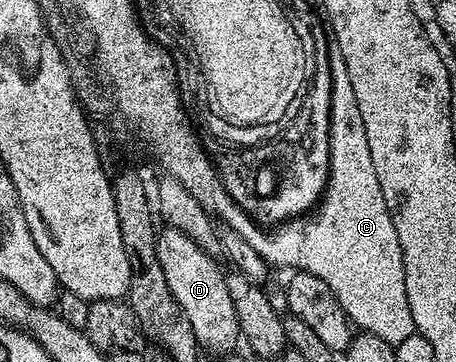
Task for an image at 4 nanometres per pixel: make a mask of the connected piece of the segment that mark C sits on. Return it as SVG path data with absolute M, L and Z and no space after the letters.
M323 26L319 28L322 37L327 41L327 49L329 50L329 70L331 71L331 165L329 166L329 174L327 175L327 188L317 207L310 214L304 215L302 218L292 218L276 227L274 230L268 230L266 227L260 226L239 207L238 204L227 195L225 186L219 180L219 173L213 167L213 160L210 155L203 153L203 148L199 144L195 144L195 124L192 117L188 115L185 122L173 120L171 126L167 128L167 132L171 132L171 140L179 140L179 160L177 162L165 162L162 167L165 169L166 175L176 176L183 183L185 190L189 190L189 194L193 194L193 198L197 198L204 204L210 202L223 202L223 210L221 212L222 221L228 223L231 227L237 229L245 238L245 242L249 242L249 246L253 246L253 250L257 250L257 254L261 254L261 258L265 258L265 262L272 268L287 268L291 272L308 272L316 278L321 278L321 282L325 282L325 286L329 286L329 290L333 290L333 294L337 298L337 302L341 302L341 310L345 310L345 314L351 320L352 325L359 332L368 332L369 334L377 334L377 338L381 338L381 342L389 342L397 345L405 342L405 338L416 335L415 323L413 322L413 314L409 310L409 298L405 294L405 262L401 254L401 242L397 242L397 230L393 230L393 218L389 214L389 206L385 206L385 194L381 194L381 182L377 182L377 166L373 166L373 154L369 154L369 138L365 138L365 121L361 119L361 109L357 106L357 98L353 94L353 82L349 82L349 70L345 70L345 58L341 58L341 45L332 38L330 27Z

